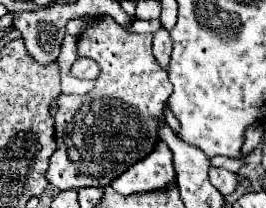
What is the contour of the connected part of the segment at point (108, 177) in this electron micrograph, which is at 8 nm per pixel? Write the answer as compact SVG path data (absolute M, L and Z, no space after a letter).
M103 16L89 30L79 36L77 48L79 56L93 58L101 72L95 80L95 88L85 96L67 96L61 94L53 106L51 114L55 118L55 142L57 150L49 160L47 180L59 190L75 190L85 186L109 186L113 178L125 172L131 164L145 158L157 142L157 124L165 120L163 106L171 96L171 82L165 70L159 70L159 64L151 52L151 34L129 34L119 26L111 16Z

